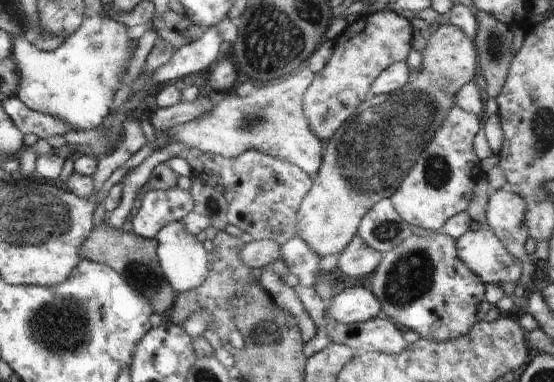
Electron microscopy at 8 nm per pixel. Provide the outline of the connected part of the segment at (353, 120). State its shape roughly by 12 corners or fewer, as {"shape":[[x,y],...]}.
{"shape":[[439,25],[416,78],[327,142],[296,236],[340,254],[411,174],[476,74]]}

